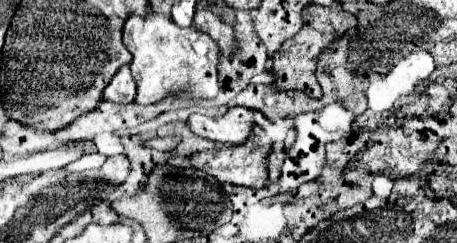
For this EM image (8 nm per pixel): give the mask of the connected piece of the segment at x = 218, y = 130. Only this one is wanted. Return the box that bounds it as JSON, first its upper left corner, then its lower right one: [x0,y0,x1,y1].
[189,107,255,145]

